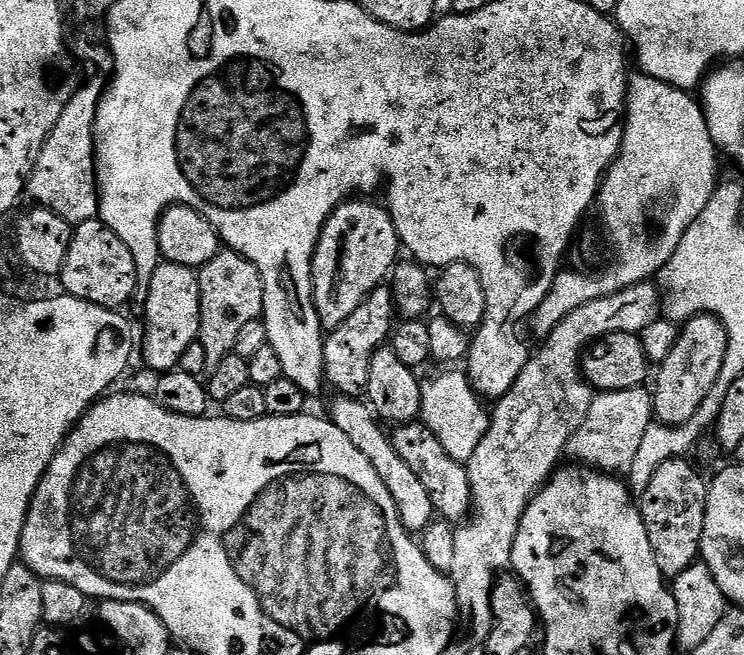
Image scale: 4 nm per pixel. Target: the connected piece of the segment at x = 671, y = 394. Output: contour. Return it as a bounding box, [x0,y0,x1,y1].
[654,316,728,427]

